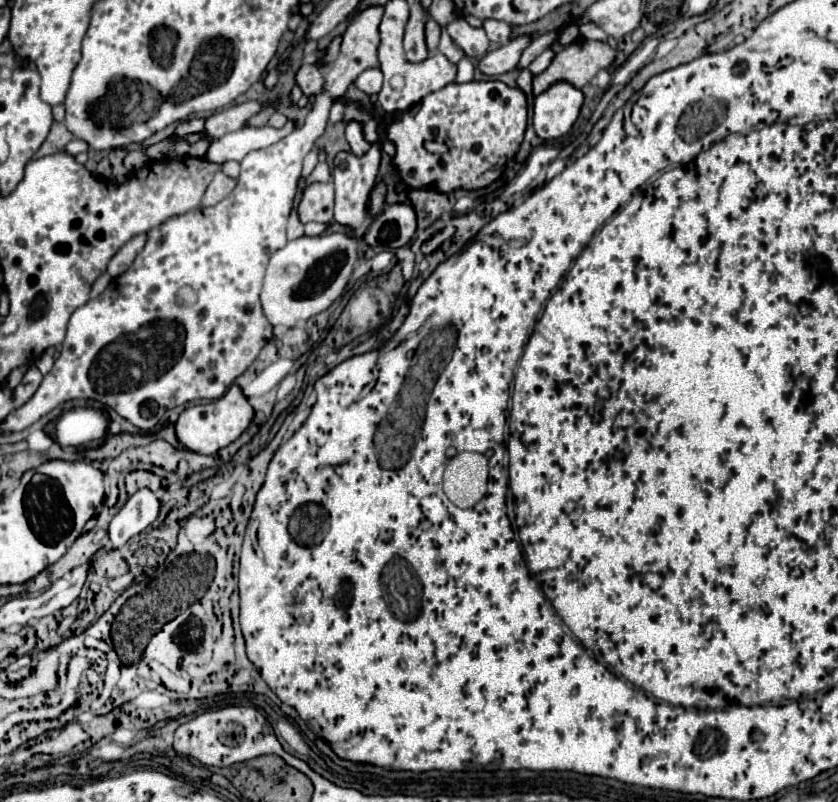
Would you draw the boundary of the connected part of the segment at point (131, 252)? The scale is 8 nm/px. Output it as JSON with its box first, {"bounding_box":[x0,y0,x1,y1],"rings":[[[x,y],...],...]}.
{"bounding_box":[108,234,146,278],"rings":[[[140,234],[140,236],[134,236],[128,244],[124,244],[124,248],[120,248],[120,252],[116,252],[116,256],[110,260],[108,264],[108,272],[112,278],[120,276],[122,272],[126,272],[130,266],[132,266],[132,260],[136,258],[136,254],[144,248],[146,244],[146,234]]]}

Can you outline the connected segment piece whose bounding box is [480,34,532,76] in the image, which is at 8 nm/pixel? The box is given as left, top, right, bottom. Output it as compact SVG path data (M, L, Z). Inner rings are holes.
M522 34L522 36L516 36L514 40L510 40L508 44L488 52L482 62L480 62L480 70L488 76L498 76L498 74L504 74L508 70L514 70L518 66L518 60L524 52L524 48L532 42L532 36L530 34Z

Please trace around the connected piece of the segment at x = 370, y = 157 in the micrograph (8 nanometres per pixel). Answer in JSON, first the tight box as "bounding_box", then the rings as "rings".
{"bounding_box":[332,144,380,230],"rings":[[[372,144],[370,152],[364,156],[354,156],[351,152],[341,151],[334,158],[334,174],[332,182],[336,186],[336,206],[334,206],[334,220],[342,226],[358,230],[366,220],[366,202],[370,190],[376,182],[376,174],[380,168],[380,146]]]}

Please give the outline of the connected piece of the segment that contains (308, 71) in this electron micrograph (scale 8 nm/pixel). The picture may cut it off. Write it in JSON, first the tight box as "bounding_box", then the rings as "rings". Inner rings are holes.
{"bounding_box":[296,64,324,96],"rings":[[[302,64],[296,72],[296,84],[302,88],[306,96],[316,96],[322,92],[324,74],[320,74],[316,64]]]}

